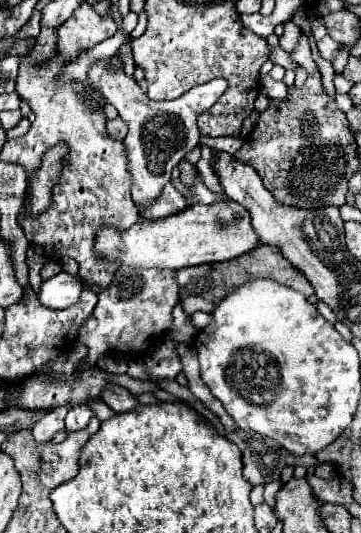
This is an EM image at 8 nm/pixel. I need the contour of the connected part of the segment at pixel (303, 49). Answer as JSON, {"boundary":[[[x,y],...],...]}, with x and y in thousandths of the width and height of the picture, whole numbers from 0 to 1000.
{"boundary":[[[837,66],[820,96],[809,99],[809,111],[820,111],[825,122],[837,122],[859,141],[886,137],[881,126],[875,126],[875,118],[870,118],[870,111],[864,111],[864,103],[859,103],[859,84],[853,84],[853,69],[848,66]]]}

